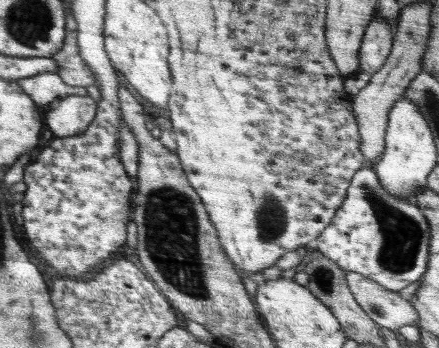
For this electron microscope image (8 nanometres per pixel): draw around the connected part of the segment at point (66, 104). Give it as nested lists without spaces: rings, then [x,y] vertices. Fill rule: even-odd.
[[[71,95],[60,98],[59,105],[47,113],[45,126],[49,127],[54,137],[73,137],[83,135],[87,126],[95,119],[97,103],[91,96]]]

